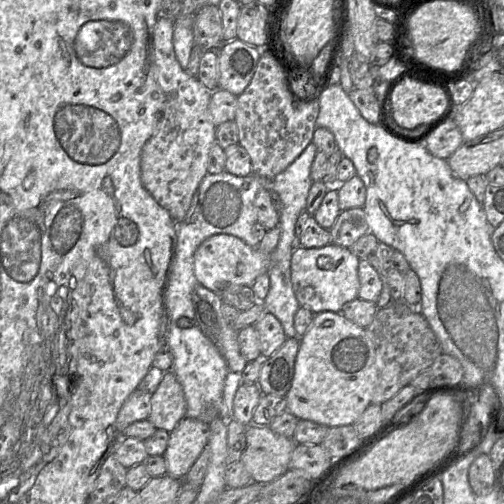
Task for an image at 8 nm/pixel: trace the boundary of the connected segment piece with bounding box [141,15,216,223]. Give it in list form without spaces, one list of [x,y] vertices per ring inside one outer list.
[[[160,15],[152,34],[153,62],[156,81],[165,95],[162,115],[154,134],[145,143],[141,153],[141,181],[156,202],[166,209],[175,223],[181,222],[191,205],[192,197],[208,171],[208,157],[215,140],[215,127],[209,112],[211,91],[195,76],[189,75],[179,64],[173,48],[173,19]]]

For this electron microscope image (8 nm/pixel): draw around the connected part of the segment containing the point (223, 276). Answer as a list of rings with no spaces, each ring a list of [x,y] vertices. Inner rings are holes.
[[[215,234],[204,240],[194,253],[194,275],[198,284],[206,287],[217,295],[232,287],[251,286],[256,278],[267,273],[270,267],[270,254],[264,253],[258,247],[246,244],[240,238],[230,234]]]

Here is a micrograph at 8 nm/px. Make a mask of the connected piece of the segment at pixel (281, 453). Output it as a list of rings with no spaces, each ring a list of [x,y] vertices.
[[[250,424],[246,427],[246,448],[240,461],[252,481],[267,484],[289,469],[295,445],[292,438],[275,433],[270,426]]]

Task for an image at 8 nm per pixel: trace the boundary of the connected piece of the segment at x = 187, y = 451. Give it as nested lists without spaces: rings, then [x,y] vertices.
[[[184,417],[170,432],[164,453],[167,474],[183,480],[197,458],[207,448],[208,441],[208,423]]]

